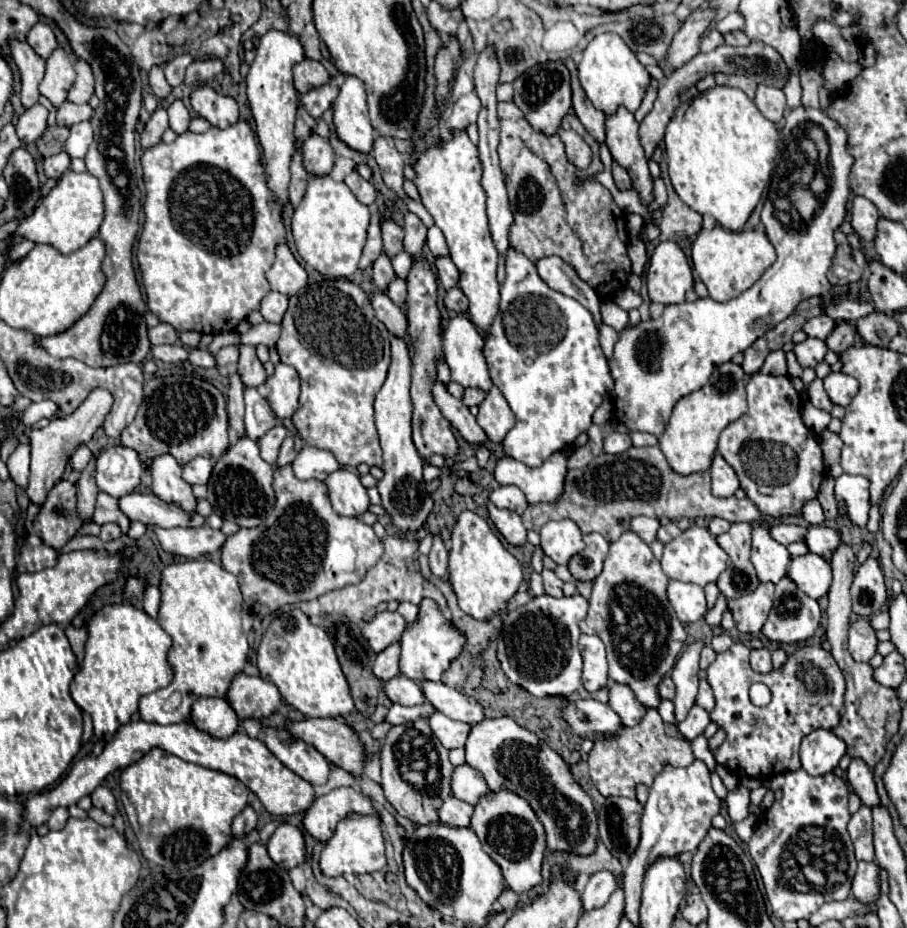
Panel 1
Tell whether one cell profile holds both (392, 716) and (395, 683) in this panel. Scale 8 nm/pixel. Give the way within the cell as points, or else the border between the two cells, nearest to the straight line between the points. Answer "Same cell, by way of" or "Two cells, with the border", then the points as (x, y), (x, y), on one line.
Two cells, with the border (392, 703), (402, 704), (403, 706), (416, 706), (425, 703)

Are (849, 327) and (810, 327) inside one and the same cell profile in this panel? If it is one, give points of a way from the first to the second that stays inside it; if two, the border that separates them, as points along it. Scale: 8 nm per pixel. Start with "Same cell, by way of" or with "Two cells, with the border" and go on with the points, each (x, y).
Two cells, with the border (825, 341), (831, 335), (831, 332), (833, 332), (833, 330), (835, 329), (836, 322)

